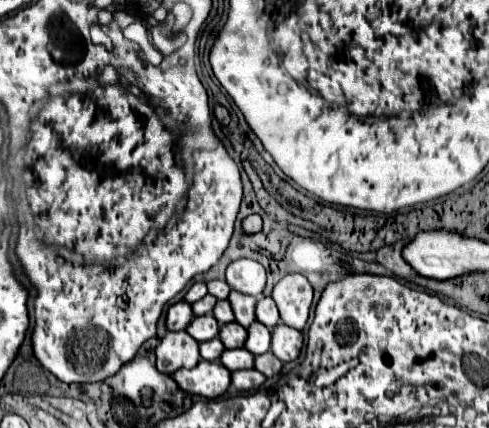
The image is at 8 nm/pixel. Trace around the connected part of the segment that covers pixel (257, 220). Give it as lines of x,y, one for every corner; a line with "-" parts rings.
252,214
252,216
244,218
244,222
242,222
242,230
246,234
256,234
256,232
260,232
260,228
262,228
262,218
258,214

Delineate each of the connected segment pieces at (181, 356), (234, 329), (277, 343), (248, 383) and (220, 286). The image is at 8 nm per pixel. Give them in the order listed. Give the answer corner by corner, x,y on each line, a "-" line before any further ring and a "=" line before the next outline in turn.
168,332
156,346
156,368
164,374
172,374
178,368
192,368
198,364
198,360
198,342
188,332
=
238,322
222,324
218,338
226,348
242,348
246,342
246,328
242,328
=
280,322
272,330
272,346
270,346
270,350
282,362
292,362
292,360
296,360
300,356
302,340
304,340
302,332
298,332
296,328
290,328
290,326
=
254,368
232,372
232,386
238,388
238,390
252,390
252,388
258,388
264,380
266,380
266,376
260,374
258,370
254,370
=
210,280
206,286
208,286
208,294
216,296
218,300
224,300
224,298
228,298
230,286
228,286
224,280

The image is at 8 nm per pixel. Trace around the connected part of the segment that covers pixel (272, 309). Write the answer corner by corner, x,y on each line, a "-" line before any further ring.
264,296
256,302
256,320
262,322
268,330
272,330
280,322
280,316
278,316
278,310
272,298

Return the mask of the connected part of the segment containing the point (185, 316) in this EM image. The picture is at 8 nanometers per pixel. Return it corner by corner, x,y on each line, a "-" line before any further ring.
180,300
176,304
172,304
166,312
166,328
168,330
184,330
188,326
188,322
192,320
192,308
188,302

